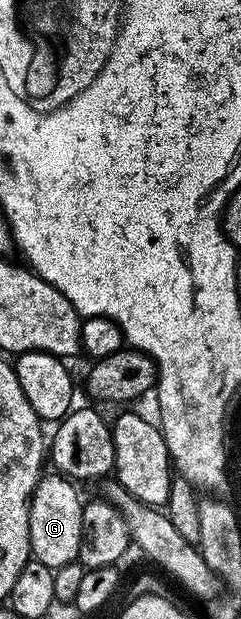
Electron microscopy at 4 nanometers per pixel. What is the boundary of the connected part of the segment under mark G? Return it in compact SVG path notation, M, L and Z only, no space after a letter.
M64 475L54 476L42 476L33 492L29 512L29 548L32 556L51 570L78 560L83 508L83 497L77 494L78 486Z

